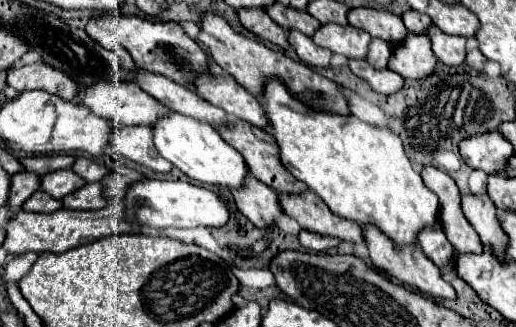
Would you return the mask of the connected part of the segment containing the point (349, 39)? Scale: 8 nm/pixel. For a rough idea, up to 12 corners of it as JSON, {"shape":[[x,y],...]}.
{"shape":[[325,24],[313,42],[345,58],[367,58],[371,36]]}

